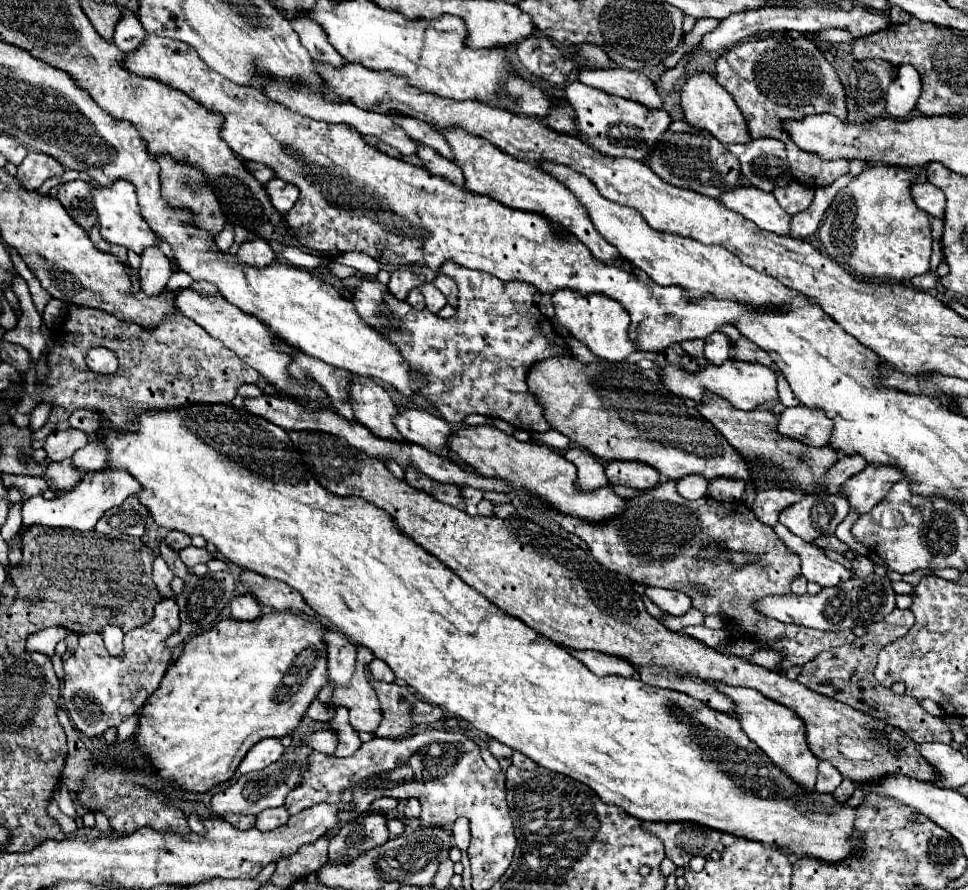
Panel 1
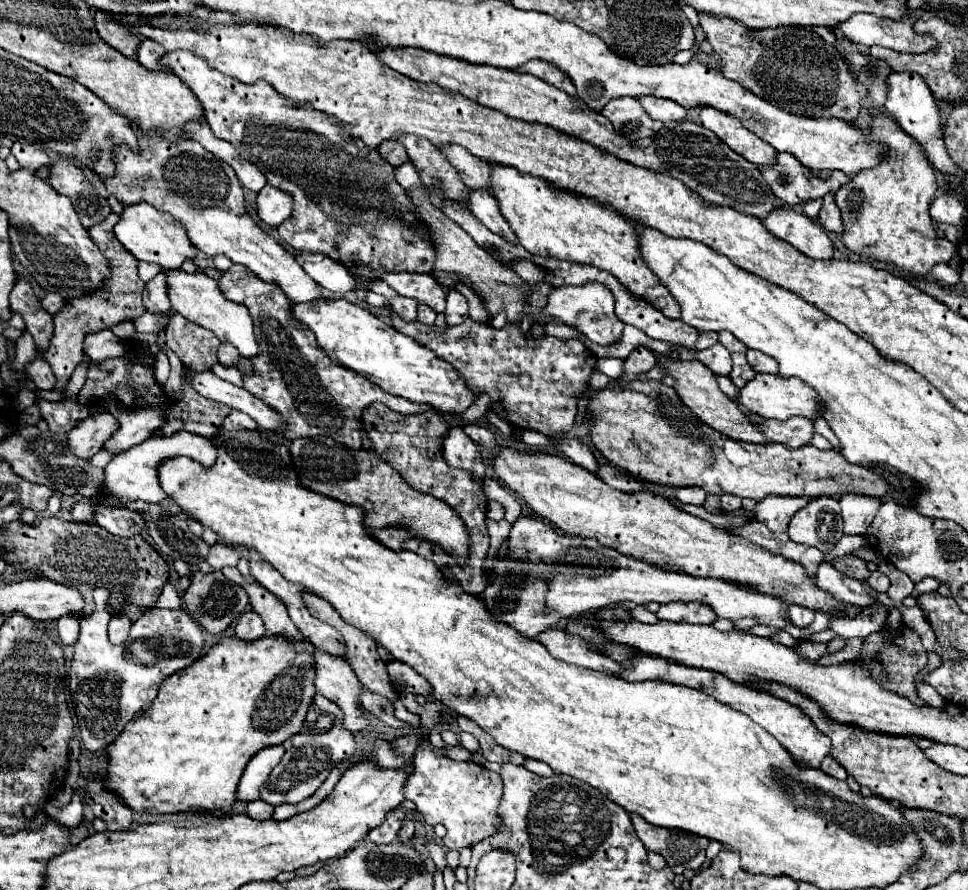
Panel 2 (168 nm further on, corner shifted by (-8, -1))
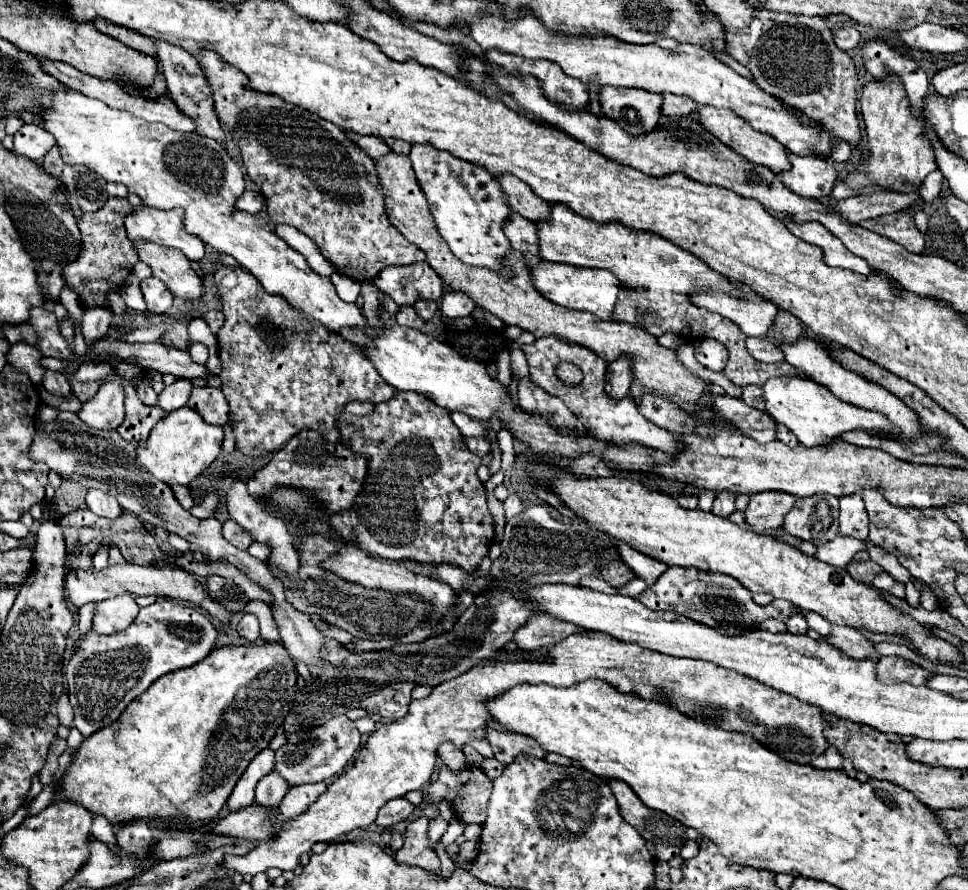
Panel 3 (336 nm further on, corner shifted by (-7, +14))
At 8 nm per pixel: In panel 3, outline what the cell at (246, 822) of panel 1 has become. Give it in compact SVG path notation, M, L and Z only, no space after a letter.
M272 770L268 776L264 776L256 786L256 802L268 808L276 808L280 800L284 798L284 792L288 792L288 782L280 778L276 770Z

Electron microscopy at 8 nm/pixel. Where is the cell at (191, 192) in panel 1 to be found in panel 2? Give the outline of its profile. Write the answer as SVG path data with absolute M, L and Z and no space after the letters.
M139 137L141 153L133 153L125 145L115 151L117 175L103 179L107 191L121 203L133 205L147 201L159 211L171 213L189 235L189 241L209 257L227 255L233 263L245 265L259 279L277 283L293 303L321 299L319 285L303 271L303 267L287 253L271 235L251 219L243 187L225 161L209 155L197 141L183 141L179 145L165 139Z

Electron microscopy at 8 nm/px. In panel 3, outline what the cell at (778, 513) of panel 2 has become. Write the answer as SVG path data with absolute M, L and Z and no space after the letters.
M760 492L750 496L748 510L744 512L746 524L756 534L770 534L772 530L780 528L784 516L792 510L796 498L784 492Z

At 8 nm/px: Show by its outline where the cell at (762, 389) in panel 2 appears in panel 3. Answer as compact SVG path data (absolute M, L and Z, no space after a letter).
M770 378L762 386L762 394L766 400L768 414L774 416L776 422L784 424L802 446L814 448L814 446L828 446L834 440L838 440L844 432L864 430L874 438L888 440L888 438L900 438L900 430L890 424L880 412L864 410L852 404L846 404L838 400L826 386L816 384L810 378Z

